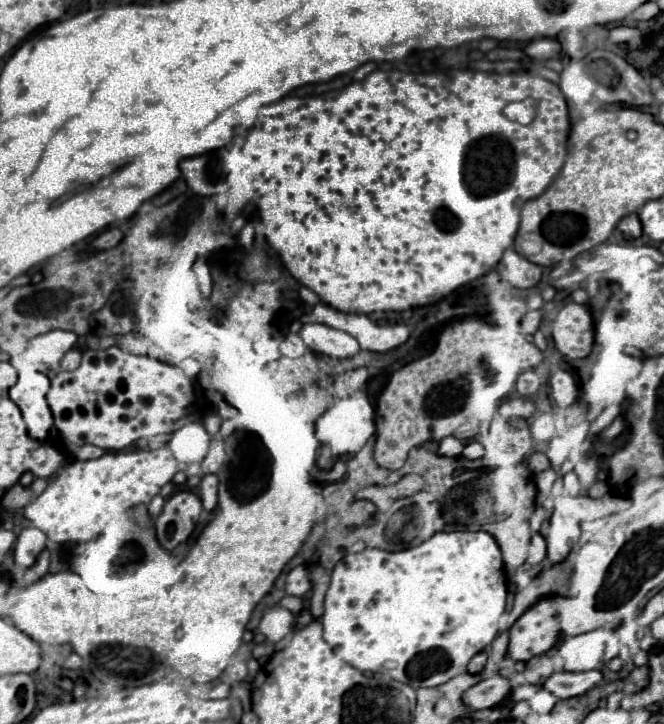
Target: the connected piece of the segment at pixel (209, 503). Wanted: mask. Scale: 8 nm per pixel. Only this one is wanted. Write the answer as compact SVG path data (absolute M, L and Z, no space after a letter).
M204 475L202 483L198 487L198 495L202 499L202 507L206 511L212 511L218 501L218 477L216 475Z

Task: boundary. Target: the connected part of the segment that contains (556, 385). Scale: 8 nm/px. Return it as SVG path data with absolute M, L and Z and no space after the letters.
M558 369L550 377L550 395L558 405L572 405L578 395L578 385L574 375L570 371Z

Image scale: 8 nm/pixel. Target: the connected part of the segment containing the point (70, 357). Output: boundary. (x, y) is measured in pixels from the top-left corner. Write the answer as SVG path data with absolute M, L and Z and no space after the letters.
M70 349L62 361L60 361L62 369L76 369L76 365L80 365L80 351L78 349Z

